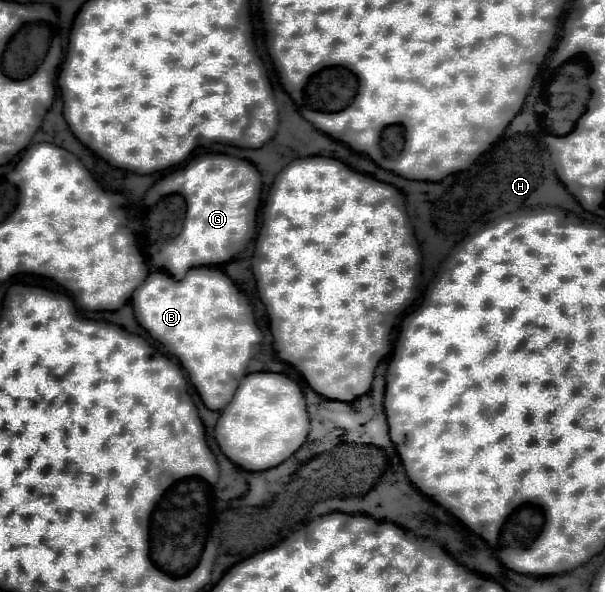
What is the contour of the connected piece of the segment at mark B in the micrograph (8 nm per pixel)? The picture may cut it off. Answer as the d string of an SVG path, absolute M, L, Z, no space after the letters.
M192 268L182 282L172 280L166 272L150 272L144 284L132 294L132 306L136 322L180 360L204 406L208 410L222 410L230 402L238 382L244 378L244 370L252 358L254 346L262 340L262 332L254 324L252 306L248 304L246 296L238 292L234 282L218 268Z

